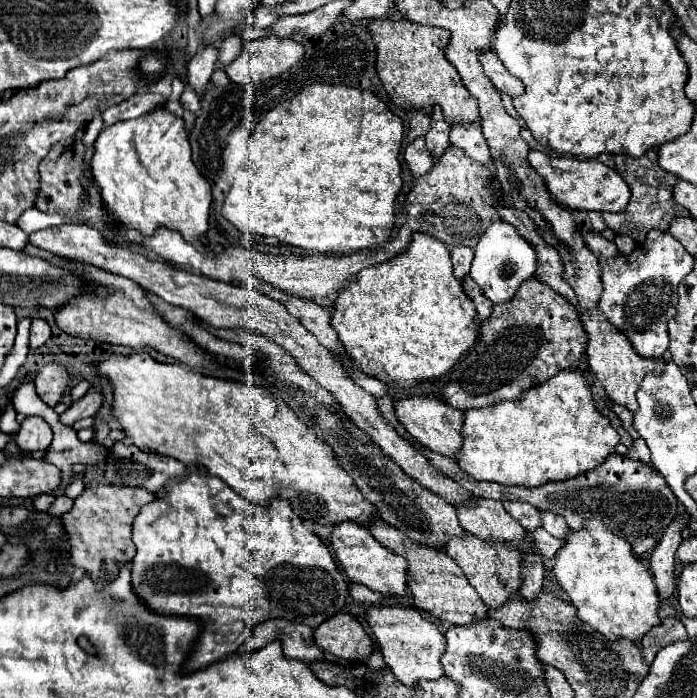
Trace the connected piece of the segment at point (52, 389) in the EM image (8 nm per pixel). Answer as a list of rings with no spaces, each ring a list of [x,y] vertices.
[[[56,363],[44,365],[38,371],[38,377],[36,377],[36,393],[50,407],[54,407],[60,401],[60,395],[64,393],[66,385],[68,385],[68,373],[62,367],[58,367]]]

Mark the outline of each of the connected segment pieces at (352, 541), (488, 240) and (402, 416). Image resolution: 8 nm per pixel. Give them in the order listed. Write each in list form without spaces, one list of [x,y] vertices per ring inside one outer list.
[[[342,521],[342,523],[334,525],[332,535],[330,535],[330,543],[332,543],[332,549],[334,549],[340,565],[344,567],[344,571],[352,583],[366,585],[378,593],[404,595],[408,563],[402,557],[398,557],[398,553],[390,553],[390,549],[382,547],[380,541],[376,541],[368,533],[366,527],[352,523],[352,521]]]
[[[494,221],[488,225],[488,229],[482,233],[480,241],[474,247],[474,261],[470,269],[470,277],[480,285],[482,293],[492,303],[506,303],[514,297],[518,287],[532,277],[532,273],[538,269],[538,255],[534,253],[534,247],[526,243],[524,237],[514,229],[508,221]]]
[[[408,397],[408,399],[396,401],[394,409],[396,409],[398,421],[406,427],[406,431],[414,439],[418,439],[430,451],[442,453],[444,457],[450,457],[456,461],[454,453],[462,449],[462,411],[452,409],[446,403],[440,403],[436,397]]]

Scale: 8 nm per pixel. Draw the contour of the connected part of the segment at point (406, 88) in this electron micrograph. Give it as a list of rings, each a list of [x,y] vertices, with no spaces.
[[[372,19],[368,29],[370,29],[370,35],[376,43],[376,71],[378,71],[378,77],[382,81],[384,89],[388,91],[390,99],[398,107],[406,109],[410,105],[410,107],[430,111],[432,105],[440,105],[448,123],[478,123],[480,121],[476,99],[466,91],[466,87],[460,81],[458,71],[446,59],[446,45],[448,45],[448,39],[450,39],[450,31],[446,31],[442,27],[418,25],[418,23],[412,23],[412,21],[406,21],[406,19],[398,19],[398,21]]]

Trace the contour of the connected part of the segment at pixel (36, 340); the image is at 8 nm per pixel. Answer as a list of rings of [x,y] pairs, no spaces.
[[[32,319],[32,329],[30,329],[30,347],[32,349],[44,345],[50,339],[50,335],[52,335],[50,325],[44,319]]]

